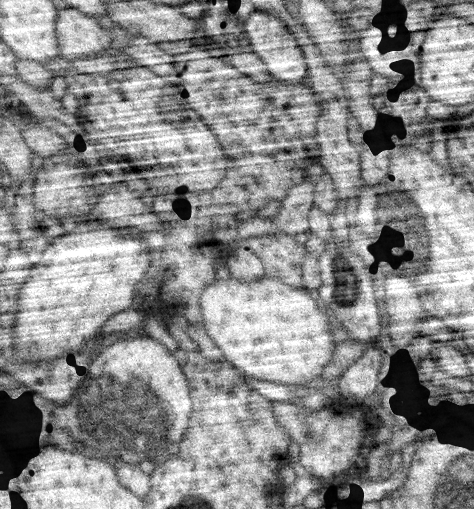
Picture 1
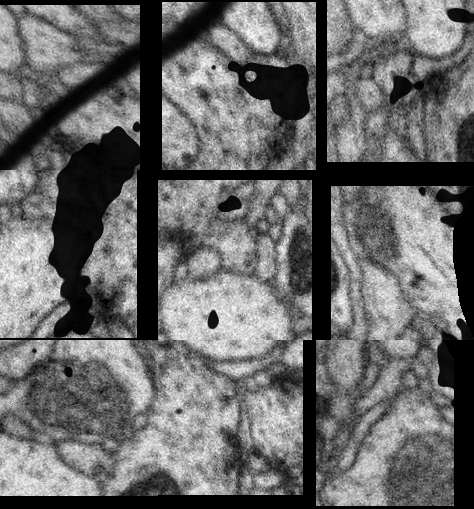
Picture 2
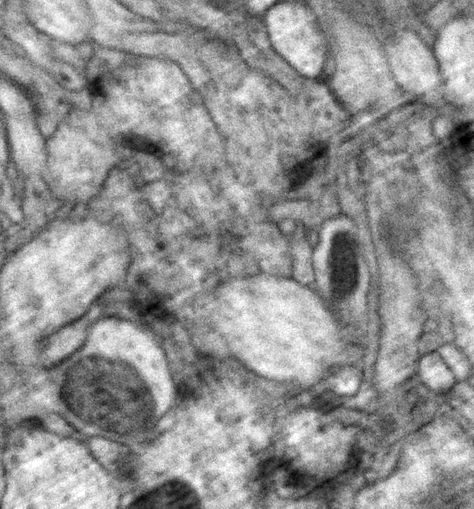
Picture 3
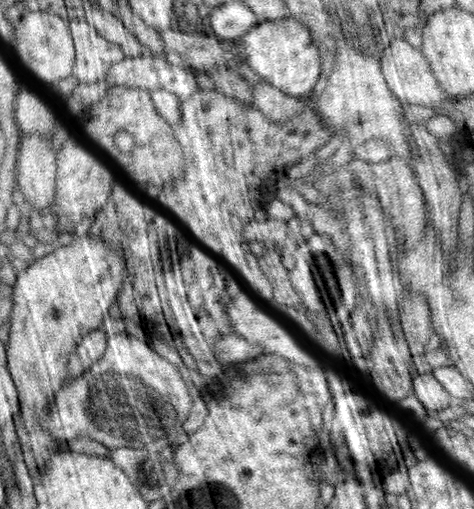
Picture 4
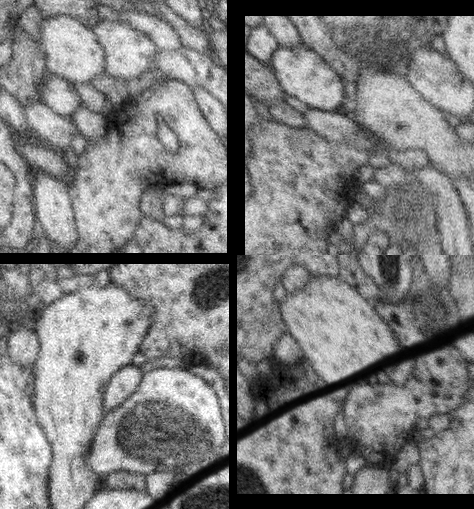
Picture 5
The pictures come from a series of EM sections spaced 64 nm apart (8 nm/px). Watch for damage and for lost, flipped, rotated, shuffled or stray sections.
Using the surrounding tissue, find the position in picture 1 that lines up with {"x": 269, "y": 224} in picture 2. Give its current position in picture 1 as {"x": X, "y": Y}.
{"x": 307, "y": 237}

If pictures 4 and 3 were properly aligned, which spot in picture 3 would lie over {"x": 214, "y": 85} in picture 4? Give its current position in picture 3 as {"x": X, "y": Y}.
{"x": 245, "y": 64}

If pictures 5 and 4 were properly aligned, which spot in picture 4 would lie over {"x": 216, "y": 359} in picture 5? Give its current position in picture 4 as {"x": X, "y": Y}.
{"x": 172, "y": 340}

